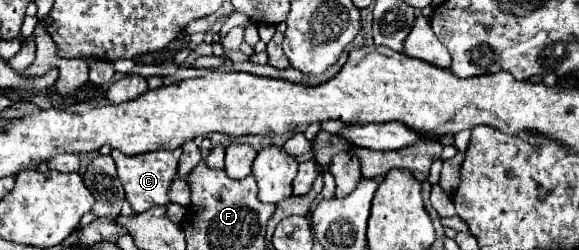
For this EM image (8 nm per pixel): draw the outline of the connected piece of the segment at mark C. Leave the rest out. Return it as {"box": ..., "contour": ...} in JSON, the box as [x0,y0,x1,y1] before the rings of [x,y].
{"box":[111,148,181,214],"contour":[[[181,148],[163,150],[163,152],[145,152],[139,156],[125,156],[119,150],[113,150],[111,156],[117,162],[117,174],[125,188],[125,200],[131,204],[135,214],[141,214],[153,206],[169,204],[169,186],[171,186],[173,176],[177,174],[177,162],[181,156]]]}

